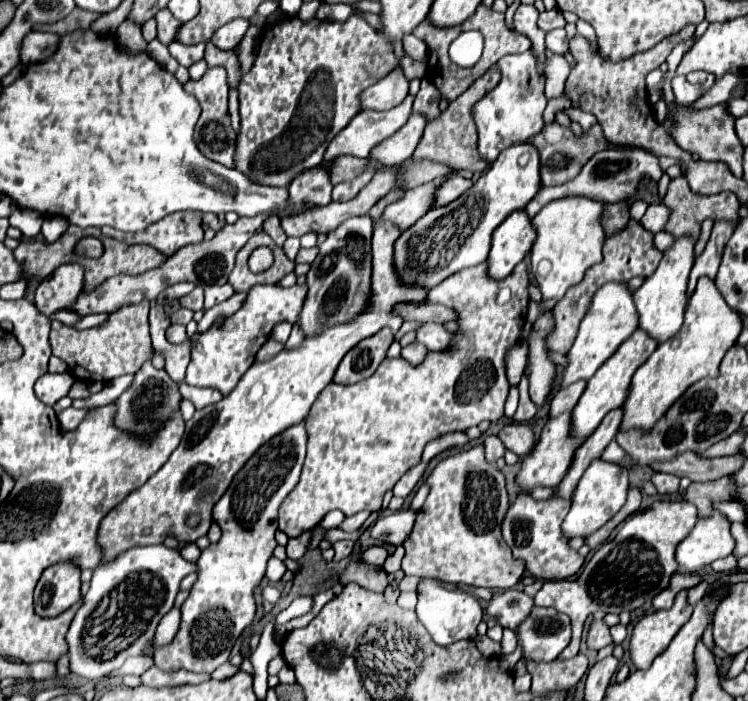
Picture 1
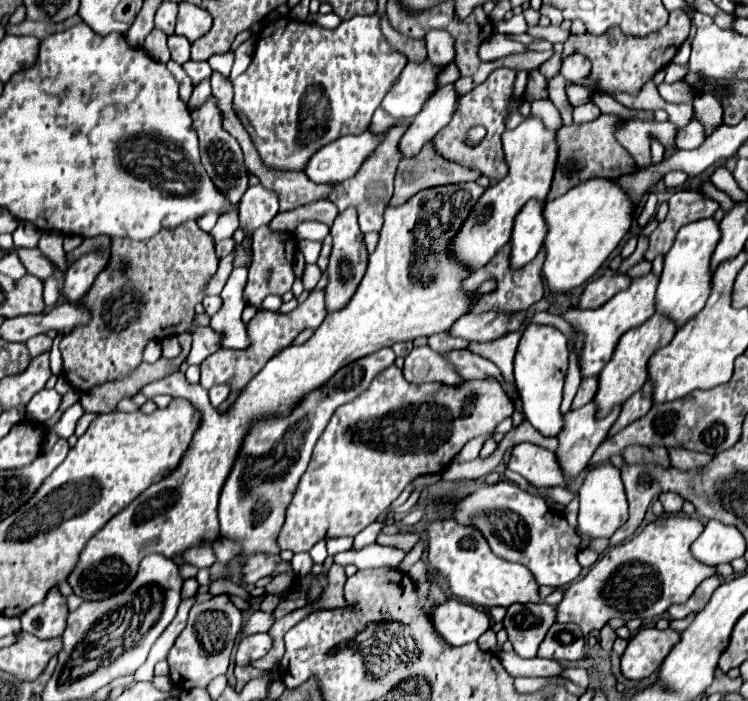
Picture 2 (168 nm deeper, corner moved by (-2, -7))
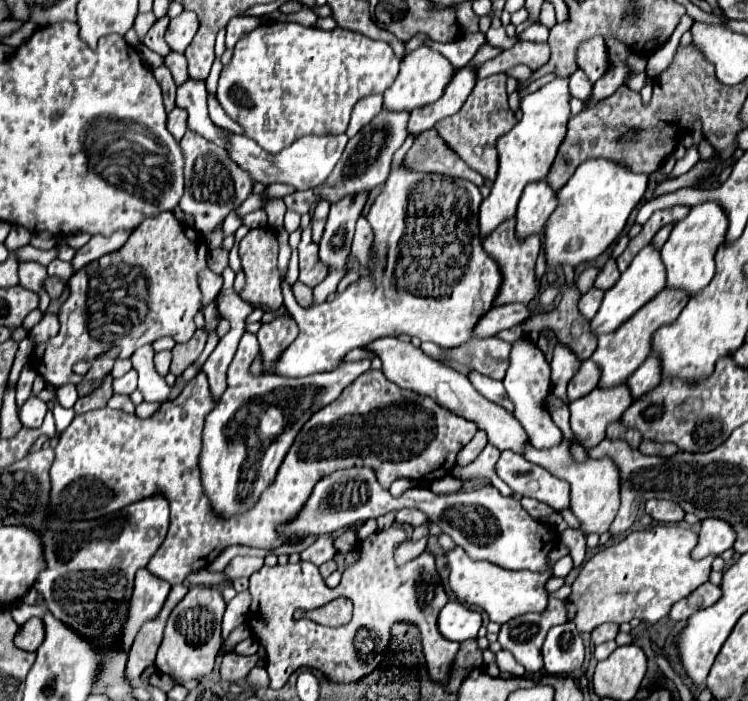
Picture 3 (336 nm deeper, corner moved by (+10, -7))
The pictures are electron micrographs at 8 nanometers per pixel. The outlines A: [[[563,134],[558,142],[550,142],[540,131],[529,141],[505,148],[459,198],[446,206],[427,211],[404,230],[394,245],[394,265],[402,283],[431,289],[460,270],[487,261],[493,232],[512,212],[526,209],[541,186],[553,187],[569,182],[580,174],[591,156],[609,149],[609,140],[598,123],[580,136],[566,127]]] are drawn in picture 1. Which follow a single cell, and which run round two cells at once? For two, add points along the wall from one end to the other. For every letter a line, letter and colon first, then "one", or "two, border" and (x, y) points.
A: two, border (529, 140), (537, 149), (540, 160), (540, 181), (543, 184)

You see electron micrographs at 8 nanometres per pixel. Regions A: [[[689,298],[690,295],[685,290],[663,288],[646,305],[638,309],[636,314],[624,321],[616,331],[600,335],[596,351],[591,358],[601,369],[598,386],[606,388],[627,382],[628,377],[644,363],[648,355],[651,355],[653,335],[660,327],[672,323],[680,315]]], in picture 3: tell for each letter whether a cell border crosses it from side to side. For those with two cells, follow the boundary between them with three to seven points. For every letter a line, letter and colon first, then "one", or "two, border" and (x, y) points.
A: one

